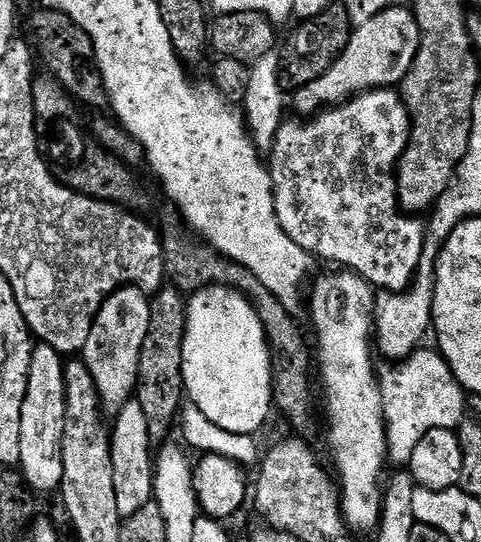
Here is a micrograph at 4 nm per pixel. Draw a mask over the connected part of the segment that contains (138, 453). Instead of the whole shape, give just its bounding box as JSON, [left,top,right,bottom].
[111,398,156,517]

